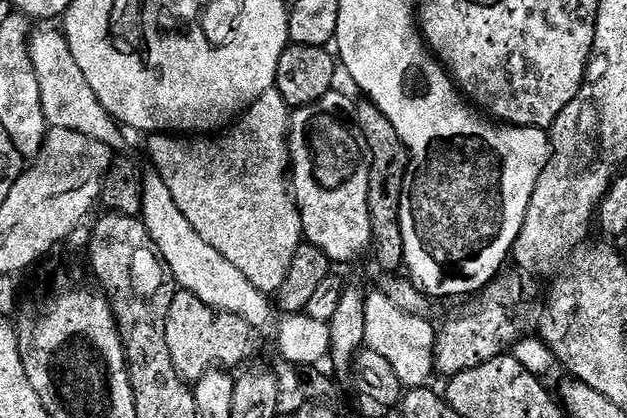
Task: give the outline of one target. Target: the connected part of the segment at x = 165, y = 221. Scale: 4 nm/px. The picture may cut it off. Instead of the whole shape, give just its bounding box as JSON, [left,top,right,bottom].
[141,170,273,330]

